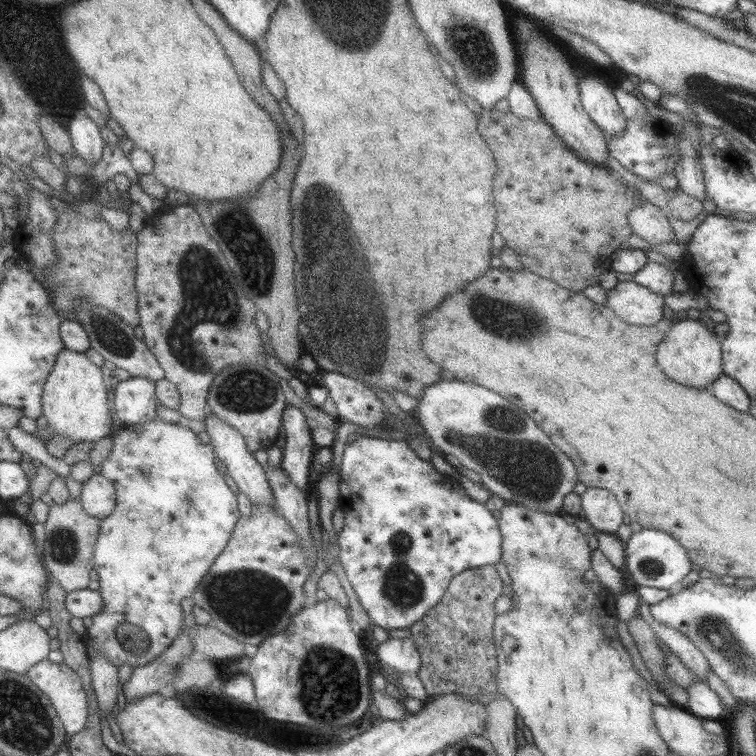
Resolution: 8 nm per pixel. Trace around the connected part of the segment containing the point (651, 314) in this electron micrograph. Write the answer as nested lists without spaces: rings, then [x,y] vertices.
[[[631,280],[617,281],[613,288],[606,290],[605,297],[606,306],[629,324],[646,327],[663,318],[665,297]]]

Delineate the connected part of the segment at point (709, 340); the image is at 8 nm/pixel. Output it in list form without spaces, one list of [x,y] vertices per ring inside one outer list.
[[[698,319],[673,320],[661,342],[657,344],[655,361],[665,376],[676,383],[693,388],[708,388],[722,373],[721,339]]]

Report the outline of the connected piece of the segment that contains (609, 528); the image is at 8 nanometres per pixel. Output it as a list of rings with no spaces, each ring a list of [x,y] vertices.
[[[586,487],[581,494],[582,518],[597,532],[615,534],[623,523],[617,500],[604,488]]]

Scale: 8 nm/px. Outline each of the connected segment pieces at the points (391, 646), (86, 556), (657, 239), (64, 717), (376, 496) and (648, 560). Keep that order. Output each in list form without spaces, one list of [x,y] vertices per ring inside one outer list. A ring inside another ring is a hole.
[[[389,638],[377,646],[378,662],[388,671],[401,672],[401,674],[417,674],[421,666],[419,652],[415,649],[410,638]]]
[[[69,498],[64,504],[53,503],[48,507],[48,518],[43,523],[46,535],[42,546],[45,570],[65,592],[87,588],[89,573],[94,569],[93,552],[100,522],[100,519],[86,516],[78,500]]]
[[[640,199],[637,206],[627,212],[627,222],[631,232],[649,245],[673,242],[673,231],[665,211],[645,199]]]
[[[48,658],[33,665],[26,675],[51,701],[67,734],[77,734],[87,720],[87,696],[77,672],[67,664],[55,664]]]
[[[361,435],[361,437],[351,437],[349,443],[344,445],[341,456],[341,466],[339,473],[339,494],[341,503],[339,507],[343,511],[344,524],[341,532],[337,534],[337,544],[339,549],[338,561],[345,570],[348,582],[358,598],[361,608],[371,620],[371,624],[379,628],[409,628],[414,622],[421,620],[427,610],[433,608],[445,592],[449,582],[457,575],[469,568],[478,568],[485,565],[495,565],[500,562],[502,537],[498,528],[498,520],[490,515],[484,504],[478,504],[471,500],[456,481],[449,475],[439,473],[430,462],[425,462],[411,450],[407,441],[385,440],[383,438],[372,438]]]
[[[642,528],[640,532],[632,532],[629,540],[624,544],[625,549],[625,568],[631,575],[631,580],[637,586],[650,586],[651,588],[660,588],[661,590],[671,590],[679,587],[680,581],[691,571],[691,562],[685,550],[665,532],[660,532],[653,528]]]

